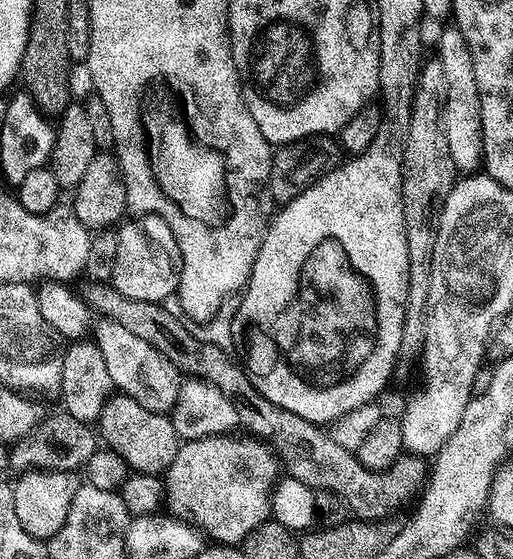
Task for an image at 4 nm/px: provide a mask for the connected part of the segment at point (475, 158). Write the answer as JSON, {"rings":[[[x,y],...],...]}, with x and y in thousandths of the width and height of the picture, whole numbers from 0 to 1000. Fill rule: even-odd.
{"rings":[[[875,47],[850,79],[848,98],[862,111],[869,138],[869,175],[865,177],[865,231],[869,254],[877,254],[877,283],[885,283],[891,309],[920,311],[938,299],[943,283],[940,261],[940,182],[932,147],[924,147],[924,104],[908,68],[901,68],[895,50]]]}

